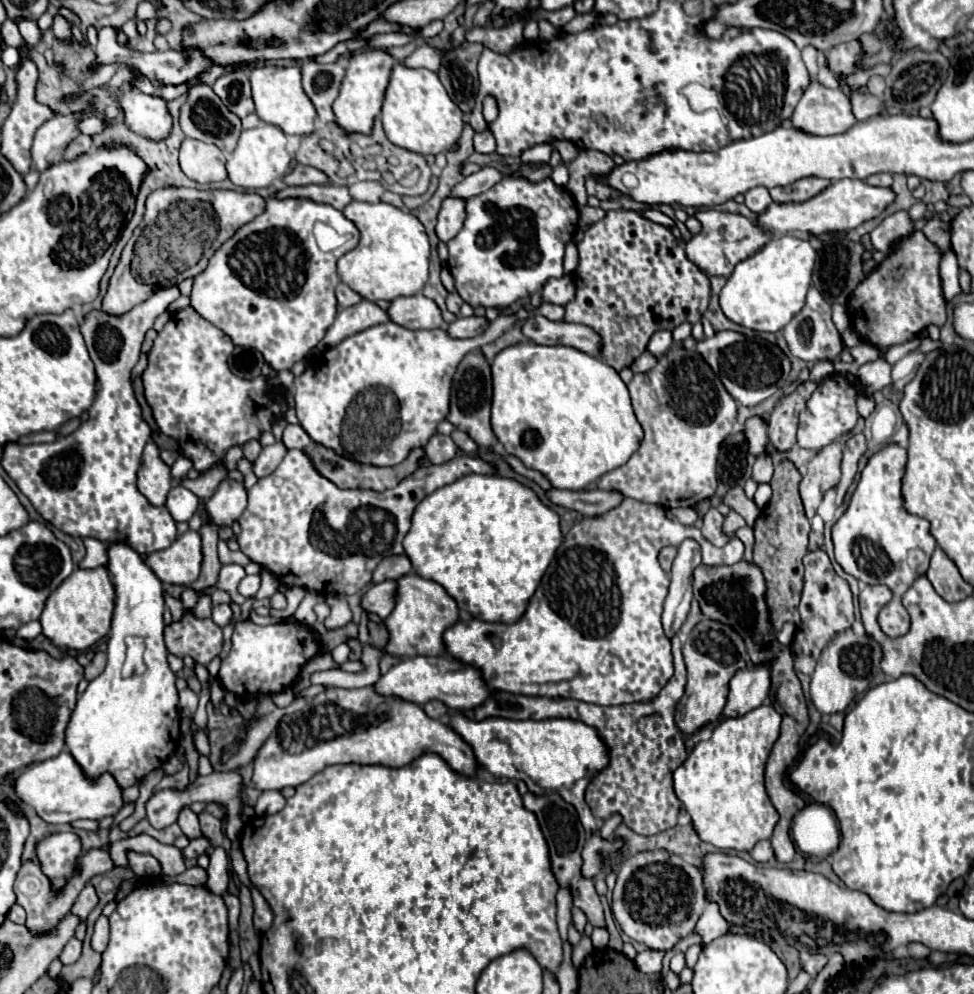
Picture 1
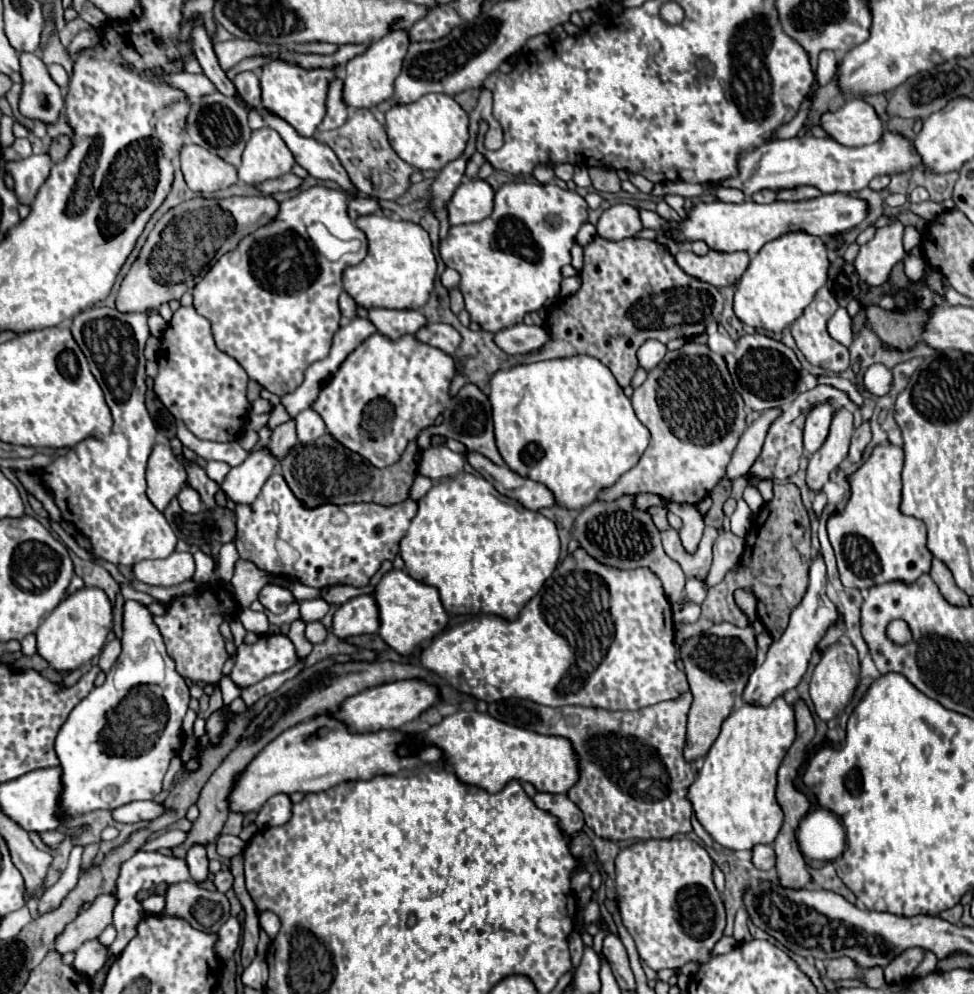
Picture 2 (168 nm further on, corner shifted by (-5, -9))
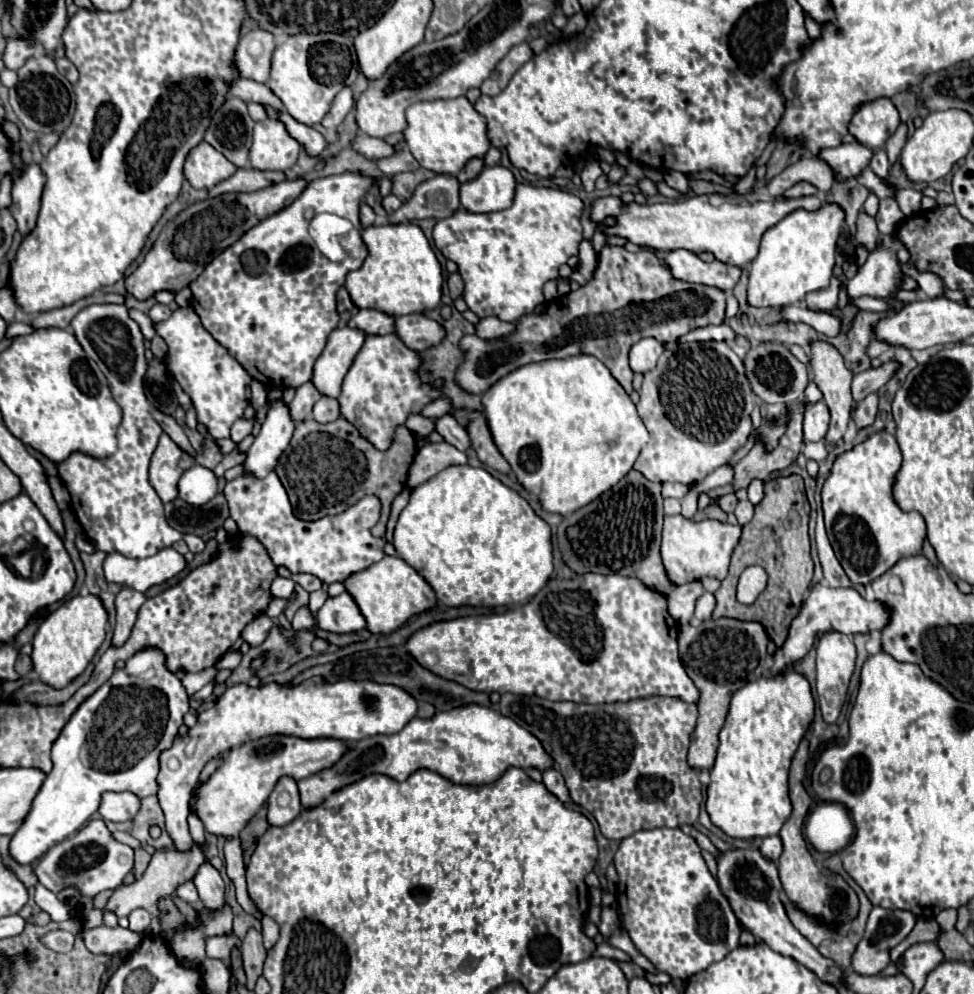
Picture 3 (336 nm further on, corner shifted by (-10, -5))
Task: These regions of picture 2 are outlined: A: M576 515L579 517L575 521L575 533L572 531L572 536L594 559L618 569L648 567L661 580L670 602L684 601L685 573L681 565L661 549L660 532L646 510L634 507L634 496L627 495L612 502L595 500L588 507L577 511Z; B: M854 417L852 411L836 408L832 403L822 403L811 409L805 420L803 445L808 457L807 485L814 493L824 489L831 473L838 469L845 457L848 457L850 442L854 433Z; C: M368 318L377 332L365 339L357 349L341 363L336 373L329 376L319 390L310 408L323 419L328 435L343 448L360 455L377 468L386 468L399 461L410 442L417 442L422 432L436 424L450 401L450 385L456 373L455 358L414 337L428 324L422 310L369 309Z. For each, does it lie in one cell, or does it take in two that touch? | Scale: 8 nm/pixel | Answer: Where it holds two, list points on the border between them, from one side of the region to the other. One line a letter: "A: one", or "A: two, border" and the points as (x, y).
A: one
B: two, border (838, 408), (830, 422), (826, 438), (816, 451), (808, 455)
C: two, border (377, 332), (391, 338), (397, 338), (405, 333), (413, 335)

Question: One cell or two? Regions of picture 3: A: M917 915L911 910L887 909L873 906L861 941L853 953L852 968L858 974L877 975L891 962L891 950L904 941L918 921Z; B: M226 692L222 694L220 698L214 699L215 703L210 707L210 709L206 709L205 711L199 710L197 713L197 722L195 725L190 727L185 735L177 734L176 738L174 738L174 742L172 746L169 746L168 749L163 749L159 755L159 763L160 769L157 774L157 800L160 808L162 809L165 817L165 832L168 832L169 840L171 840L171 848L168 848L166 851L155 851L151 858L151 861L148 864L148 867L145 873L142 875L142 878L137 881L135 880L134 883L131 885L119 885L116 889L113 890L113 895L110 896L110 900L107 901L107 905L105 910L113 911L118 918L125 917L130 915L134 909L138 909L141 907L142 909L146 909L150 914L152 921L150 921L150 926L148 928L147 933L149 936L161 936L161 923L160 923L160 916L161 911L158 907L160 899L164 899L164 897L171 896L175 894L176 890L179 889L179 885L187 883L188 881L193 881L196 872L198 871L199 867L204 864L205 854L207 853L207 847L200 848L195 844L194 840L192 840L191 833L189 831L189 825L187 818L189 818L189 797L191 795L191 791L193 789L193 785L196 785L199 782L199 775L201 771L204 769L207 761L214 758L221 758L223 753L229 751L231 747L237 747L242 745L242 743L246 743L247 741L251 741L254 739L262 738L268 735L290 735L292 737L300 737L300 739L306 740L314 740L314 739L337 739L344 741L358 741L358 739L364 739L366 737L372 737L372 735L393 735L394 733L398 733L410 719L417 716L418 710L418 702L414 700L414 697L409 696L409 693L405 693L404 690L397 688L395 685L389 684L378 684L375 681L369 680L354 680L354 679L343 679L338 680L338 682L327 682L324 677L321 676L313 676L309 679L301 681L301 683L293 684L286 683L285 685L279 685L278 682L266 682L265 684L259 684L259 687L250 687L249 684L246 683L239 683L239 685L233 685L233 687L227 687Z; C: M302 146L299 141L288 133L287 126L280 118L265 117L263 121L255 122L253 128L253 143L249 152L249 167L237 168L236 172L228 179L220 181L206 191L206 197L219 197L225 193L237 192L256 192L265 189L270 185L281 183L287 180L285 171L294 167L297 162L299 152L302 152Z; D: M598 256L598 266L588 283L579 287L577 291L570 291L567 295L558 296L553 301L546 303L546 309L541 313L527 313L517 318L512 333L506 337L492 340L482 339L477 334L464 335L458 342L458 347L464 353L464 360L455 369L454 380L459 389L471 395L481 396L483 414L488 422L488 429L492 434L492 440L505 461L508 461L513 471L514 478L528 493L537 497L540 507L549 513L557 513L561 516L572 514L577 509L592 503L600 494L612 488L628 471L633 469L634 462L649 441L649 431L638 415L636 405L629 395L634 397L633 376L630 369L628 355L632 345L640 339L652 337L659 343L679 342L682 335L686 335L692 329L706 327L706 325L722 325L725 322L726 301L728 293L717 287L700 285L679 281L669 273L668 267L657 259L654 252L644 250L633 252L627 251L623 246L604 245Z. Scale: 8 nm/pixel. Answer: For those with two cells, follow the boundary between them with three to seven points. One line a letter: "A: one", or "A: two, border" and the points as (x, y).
A: one
B: two, border (194, 843), (191, 849), (186, 852), (179, 852), (171, 848)
C: two, border (249, 167), (261, 170), (281, 170), (283, 172)
D: two, border (628, 395), (598, 359), (581, 352), (523, 364), (498, 379), (481, 396)

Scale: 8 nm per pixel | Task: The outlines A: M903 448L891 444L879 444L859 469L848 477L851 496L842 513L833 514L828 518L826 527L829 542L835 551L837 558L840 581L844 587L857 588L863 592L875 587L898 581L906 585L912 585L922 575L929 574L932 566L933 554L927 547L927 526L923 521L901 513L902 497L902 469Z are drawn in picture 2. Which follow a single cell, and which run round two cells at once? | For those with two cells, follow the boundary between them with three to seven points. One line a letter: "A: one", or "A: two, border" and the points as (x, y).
A: one

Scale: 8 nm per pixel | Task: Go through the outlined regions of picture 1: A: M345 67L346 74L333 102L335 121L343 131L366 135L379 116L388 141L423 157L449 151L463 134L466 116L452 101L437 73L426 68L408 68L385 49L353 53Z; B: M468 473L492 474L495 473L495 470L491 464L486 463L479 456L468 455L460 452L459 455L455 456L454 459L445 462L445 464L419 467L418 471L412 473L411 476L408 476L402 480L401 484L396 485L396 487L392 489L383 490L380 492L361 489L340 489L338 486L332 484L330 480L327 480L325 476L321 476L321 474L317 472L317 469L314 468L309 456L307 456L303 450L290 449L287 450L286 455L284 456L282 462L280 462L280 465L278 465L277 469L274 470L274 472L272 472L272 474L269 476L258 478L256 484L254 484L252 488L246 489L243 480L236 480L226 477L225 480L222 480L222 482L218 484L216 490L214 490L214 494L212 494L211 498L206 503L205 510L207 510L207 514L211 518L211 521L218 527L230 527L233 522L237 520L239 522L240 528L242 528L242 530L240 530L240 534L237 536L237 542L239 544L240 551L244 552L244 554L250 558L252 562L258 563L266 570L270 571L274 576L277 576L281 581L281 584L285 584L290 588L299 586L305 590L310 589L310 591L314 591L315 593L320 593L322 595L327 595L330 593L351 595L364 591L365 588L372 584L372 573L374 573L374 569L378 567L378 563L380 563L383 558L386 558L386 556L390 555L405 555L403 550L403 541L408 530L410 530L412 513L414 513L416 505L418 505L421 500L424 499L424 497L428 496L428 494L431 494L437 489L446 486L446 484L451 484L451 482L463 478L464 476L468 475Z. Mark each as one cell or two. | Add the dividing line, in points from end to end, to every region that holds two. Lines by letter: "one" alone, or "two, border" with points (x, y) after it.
A: two, border (397, 62), (391, 68), (389, 82), (384, 93), (379, 115)
B: two, border (247, 489), (246, 505), (237, 520)

